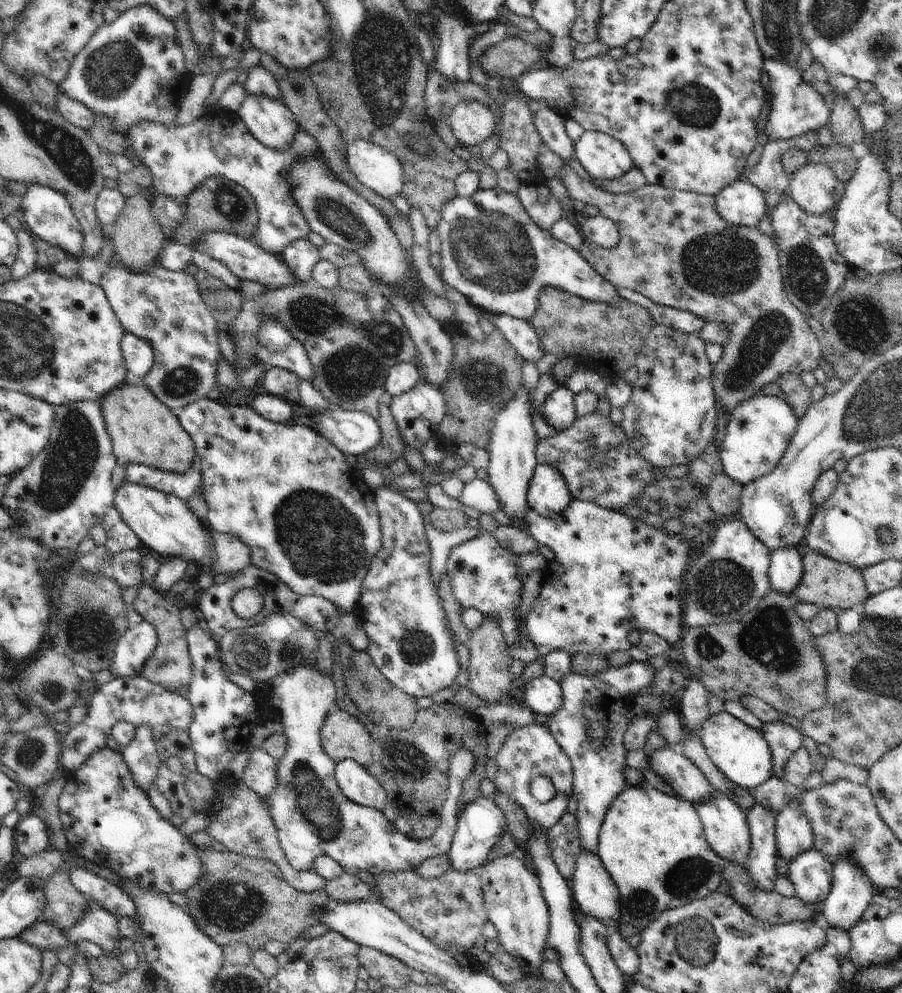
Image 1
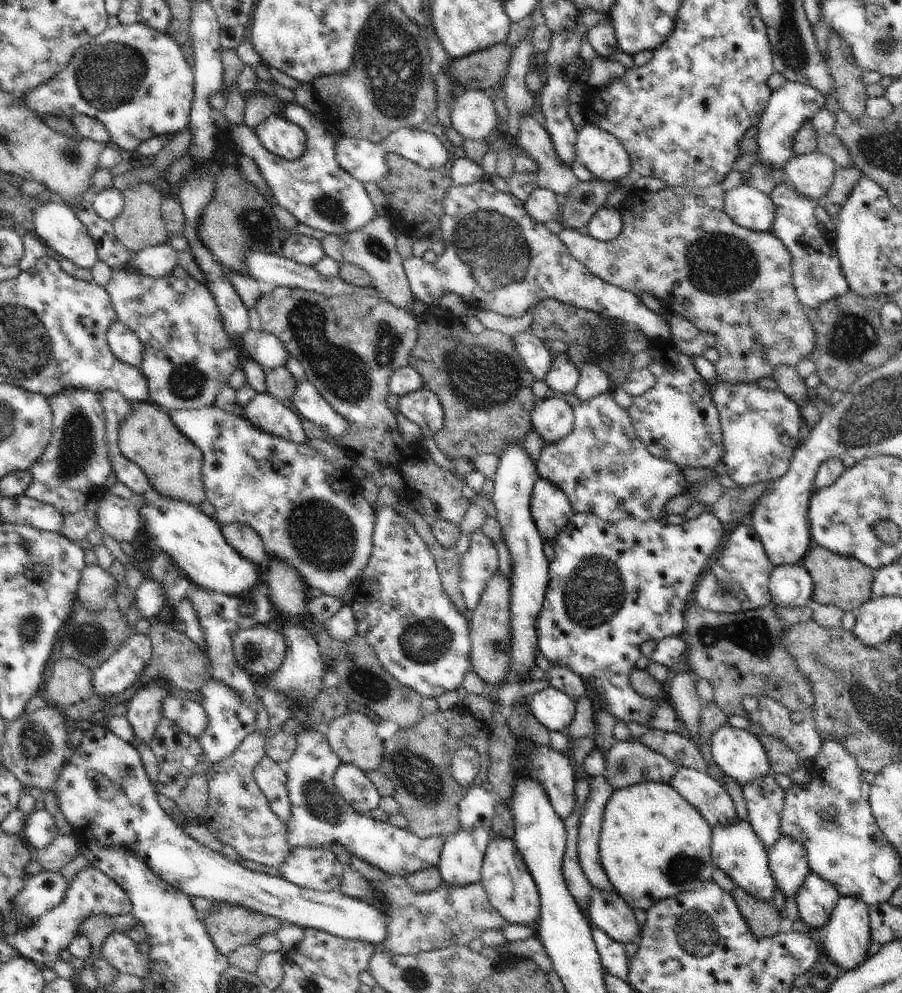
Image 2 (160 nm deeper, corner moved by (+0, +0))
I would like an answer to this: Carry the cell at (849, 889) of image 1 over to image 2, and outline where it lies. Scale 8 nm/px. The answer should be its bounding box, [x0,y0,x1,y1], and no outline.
[823,896,872,974]

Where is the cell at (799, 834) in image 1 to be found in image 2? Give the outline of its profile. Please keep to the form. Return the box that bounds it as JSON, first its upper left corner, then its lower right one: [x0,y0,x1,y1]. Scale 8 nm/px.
[767,835,811,900]

